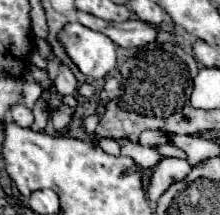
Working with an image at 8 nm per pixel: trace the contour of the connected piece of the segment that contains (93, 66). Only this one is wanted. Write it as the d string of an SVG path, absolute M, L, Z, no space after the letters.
M68 22L58 38L82 74L98 80L116 68L116 44L108 36L78 22Z

